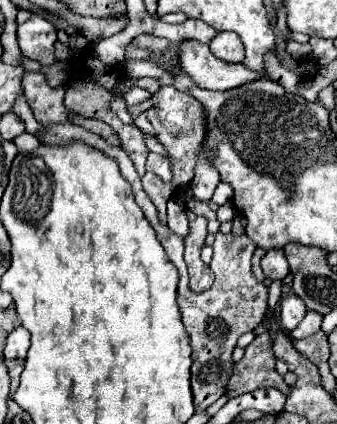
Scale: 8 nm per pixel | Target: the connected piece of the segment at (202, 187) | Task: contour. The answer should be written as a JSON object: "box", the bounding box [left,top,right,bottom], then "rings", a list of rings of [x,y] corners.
{"box":[191,150,221,202],"rings":[[[201,150],[199,162],[197,162],[197,168],[195,168],[195,178],[191,180],[193,196],[195,196],[195,200],[201,200],[201,202],[209,202],[217,184],[221,182],[219,172],[215,172],[215,168],[209,164],[207,158],[209,158],[209,154]]]}

